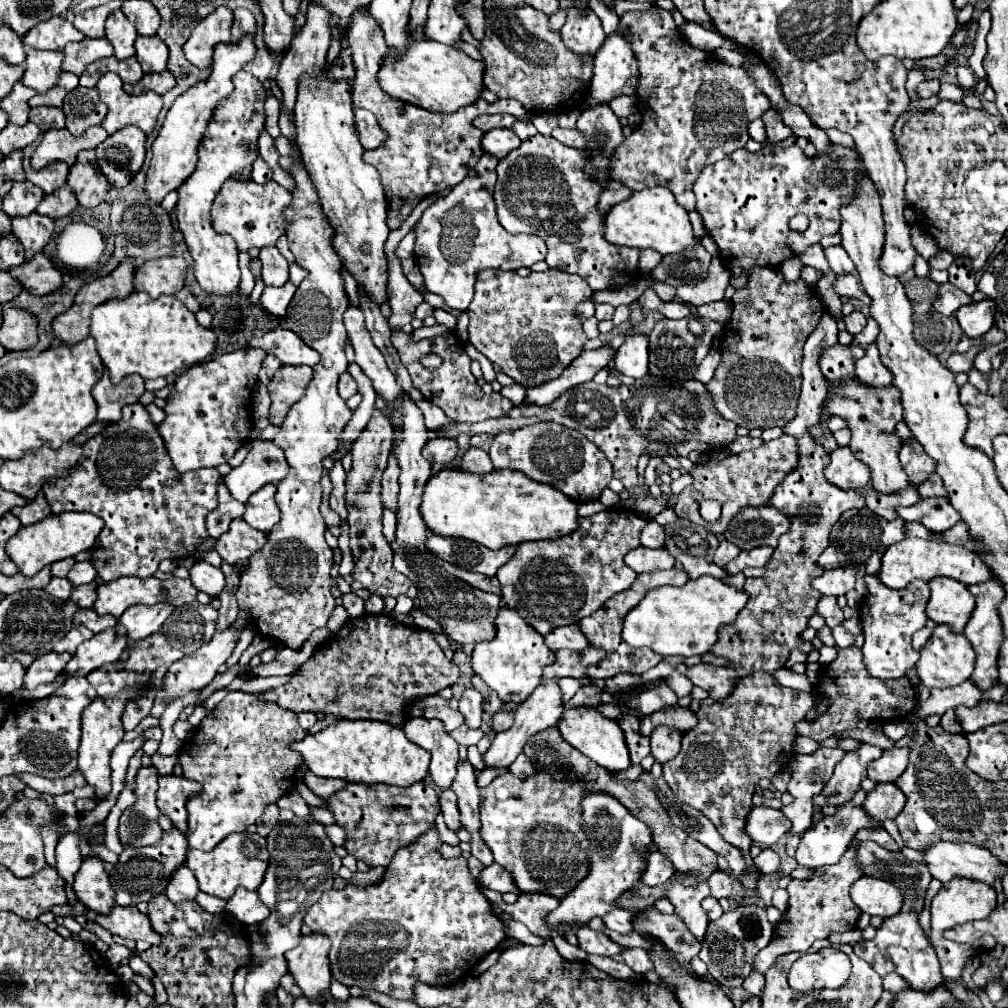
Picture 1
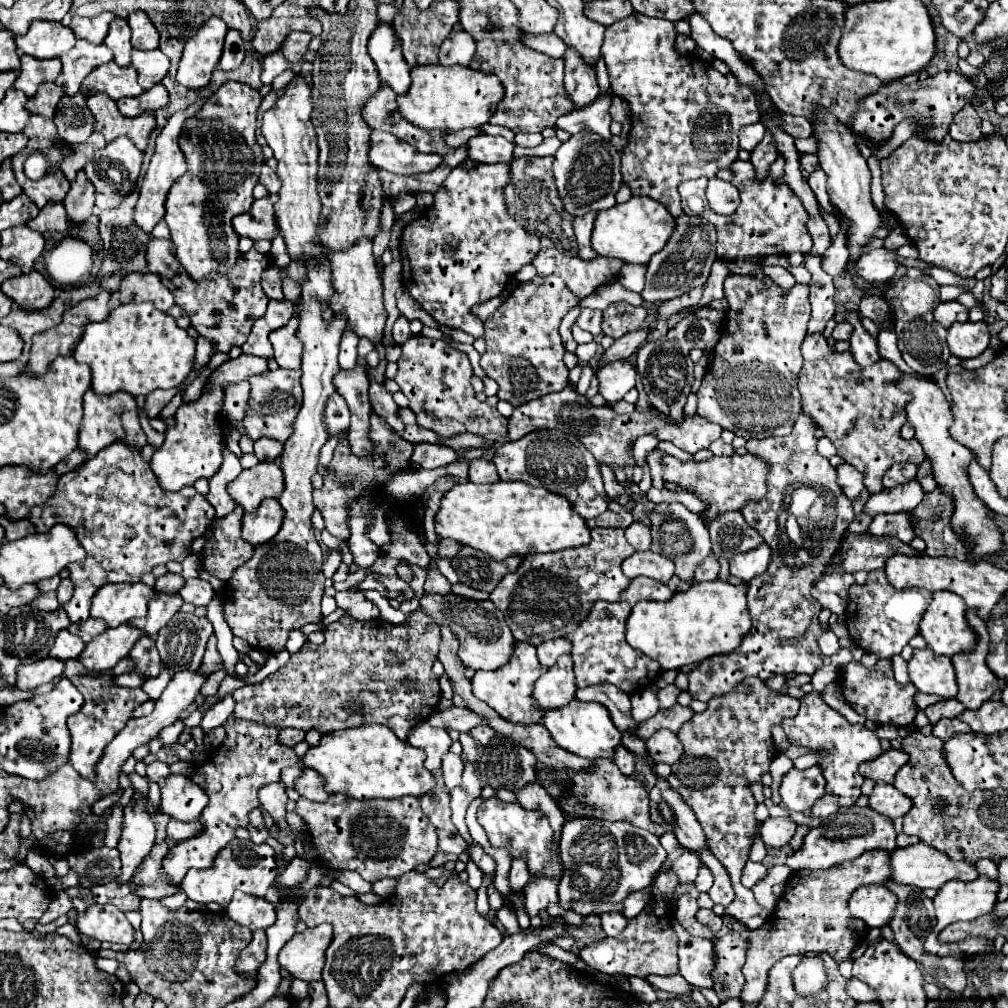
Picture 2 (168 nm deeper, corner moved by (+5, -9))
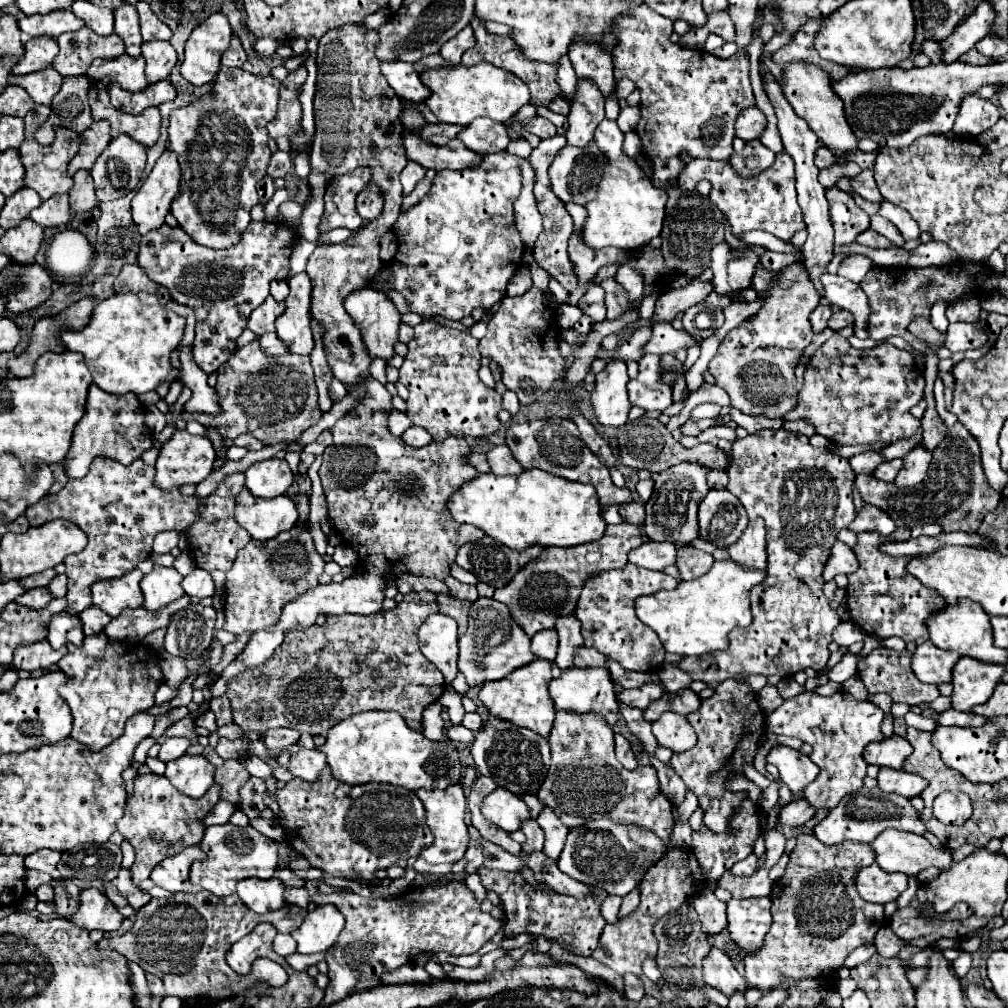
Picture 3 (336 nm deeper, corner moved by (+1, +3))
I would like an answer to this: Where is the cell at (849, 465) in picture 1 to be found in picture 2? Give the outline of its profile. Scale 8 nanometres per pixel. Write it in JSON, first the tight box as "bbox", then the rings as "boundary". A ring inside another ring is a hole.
{"bbox":[836,464,864,500],"boundary":[[[842,464],[836,470],[838,470],[838,484],[850,500],[860,496],[860,492],[864,492],[864,480],[860,480],[862,476],[856,468],[852,468],[850,464]]]}

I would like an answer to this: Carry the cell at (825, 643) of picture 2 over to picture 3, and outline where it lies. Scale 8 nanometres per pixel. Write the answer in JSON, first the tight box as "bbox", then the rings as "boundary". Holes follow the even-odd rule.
{"bbox":[832,622,866,646],"boundary":[[[840,622],[840,624],[834,628],[834,632],[832,632],[834,642],[840,644],[840,646],[850,646],[850,644],[854,644],[854,642],[858,642],[858,640],[864,640],[864,636],[866,636],[866,634],[864,634],[854,622]]]}

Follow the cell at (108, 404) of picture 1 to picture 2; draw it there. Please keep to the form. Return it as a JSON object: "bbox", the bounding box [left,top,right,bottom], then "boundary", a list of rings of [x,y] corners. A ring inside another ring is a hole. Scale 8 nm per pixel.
{"bbox":[78,390,146,460],"boundary":[[[92,390],[84,394],[84,420],[80,426],[80,438],[78,448],[86,452],[86,458],[90,460],[94,454],[98,454],[102,448],[122,440],[124,444],[130,444],[130,448],[144,448],[146,446],[146,434],[142,432],[136,400],[134,396],[128,396],[126,392],[118,392],[114,396],[98,396]]]}

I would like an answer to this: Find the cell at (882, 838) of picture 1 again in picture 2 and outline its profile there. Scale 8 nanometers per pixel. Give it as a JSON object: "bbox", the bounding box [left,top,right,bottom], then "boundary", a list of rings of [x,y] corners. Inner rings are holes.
{"bbox":[742,850,890,1004],"boundary":[[[874,850],[864,852],[858,860],[850,860],[846,864],[836,864],[826,872],[792,872],[786,882],[784,894],[778,898],[776,910],[770,920],[762,924],[762,928],[752,930],[748,934],[748,952],[746,964],[742,968],[746,984],[742,990],[742,1002],[758,1004],[766,994],[768,972],[770,968],[784,956],[790,954],[808,954],[808,952],[826,952],[834,958],[836,964],[850,960],[852,950],[866,940],[866,924],[850,914],[848,900],[852,892],[862,884],[884,884],[890,876],[888,852]]]}

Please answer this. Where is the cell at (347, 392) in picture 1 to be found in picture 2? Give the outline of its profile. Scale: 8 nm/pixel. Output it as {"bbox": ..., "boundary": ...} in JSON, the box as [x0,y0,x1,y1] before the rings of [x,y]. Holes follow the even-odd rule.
{"bbox":[324,392,350,438],"boundary":[[[334,392],[330,396],[330,400],[326,402],[324,420],[326,420],[326,430],[330,432],[330,438],[336,436],[340,430],[348,428],[350,412],[346,408],[346,400],[342,400],[342,396],[338,396],[338,392]]]}

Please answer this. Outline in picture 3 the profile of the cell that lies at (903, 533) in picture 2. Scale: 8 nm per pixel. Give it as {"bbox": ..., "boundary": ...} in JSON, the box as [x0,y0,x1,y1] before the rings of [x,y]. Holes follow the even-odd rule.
{"bbox":[850,504,896,536],"boundary":[[[864,504],[862,510],[856,514],[856,520],[850,524],[850,530],[856,534],[876,532],[880,536],[890,536],[896,530],[896,524],[888,516],[888,512],[884,512],[882,508],[872,506],[872,504]]]}

